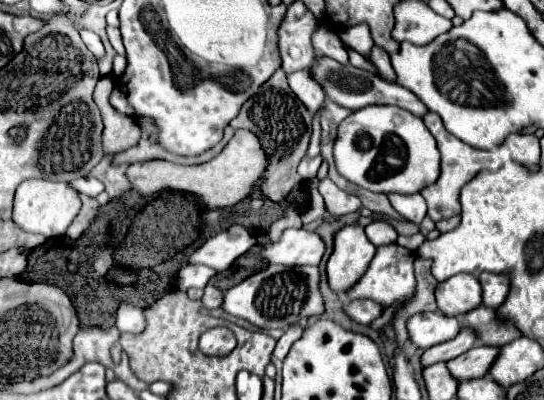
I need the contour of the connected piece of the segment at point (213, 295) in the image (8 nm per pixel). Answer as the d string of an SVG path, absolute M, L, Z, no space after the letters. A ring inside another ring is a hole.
M208 285L208 287L204 289L204 295L202 295L200 301L202 301L202 307L204 307L204 309L216 309L216 307L222 305L222 299L224 299L224 293L222 293L220 289Z

